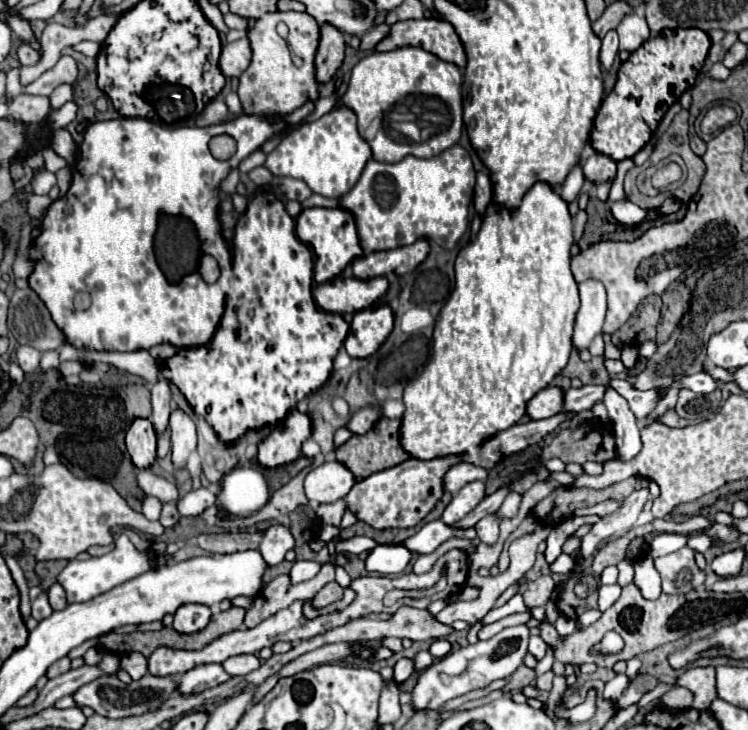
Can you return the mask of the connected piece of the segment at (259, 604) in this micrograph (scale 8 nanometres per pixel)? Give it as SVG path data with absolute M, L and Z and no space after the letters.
M330 561L328 563L322 563L320 571L312 579L302 581L298 585L292 585L288 575L276 577L274 581L270 581L256 595L252 607L246 611L244 625L246 627L256 627L264 619L268 619L270 615L274 615L280 609L286 609L288 605L292 605L298 599L310 601L328 581L334 581L334 565Z

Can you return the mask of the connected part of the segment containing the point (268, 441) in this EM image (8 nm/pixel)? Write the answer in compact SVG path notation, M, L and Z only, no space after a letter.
M290 411L274 431L260 441L258 461L264 467L278 467L300 457L302 443L312 435L312 419L308 413Z

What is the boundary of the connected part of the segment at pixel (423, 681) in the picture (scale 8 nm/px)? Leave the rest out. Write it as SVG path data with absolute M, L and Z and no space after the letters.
M526 625L508 627L488 641L462 647L454 653L448 653L440 661L434 661L434 665L430 665L420 675L420 679L412 691L412 705L416 709L438 709L454 697L460 697L474 689L482 689L496 679L510 677L524 661L528 637L530 637L530 629Z

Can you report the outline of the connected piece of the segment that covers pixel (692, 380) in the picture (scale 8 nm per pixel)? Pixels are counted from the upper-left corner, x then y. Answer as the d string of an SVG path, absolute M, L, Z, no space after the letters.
M700 371L700 373L694 373L694 375L686 375L678 381L674 381L670 387L686 387L686 389L692 389L696 393L712 393L716 389L716 381L706 373L706 371Z

